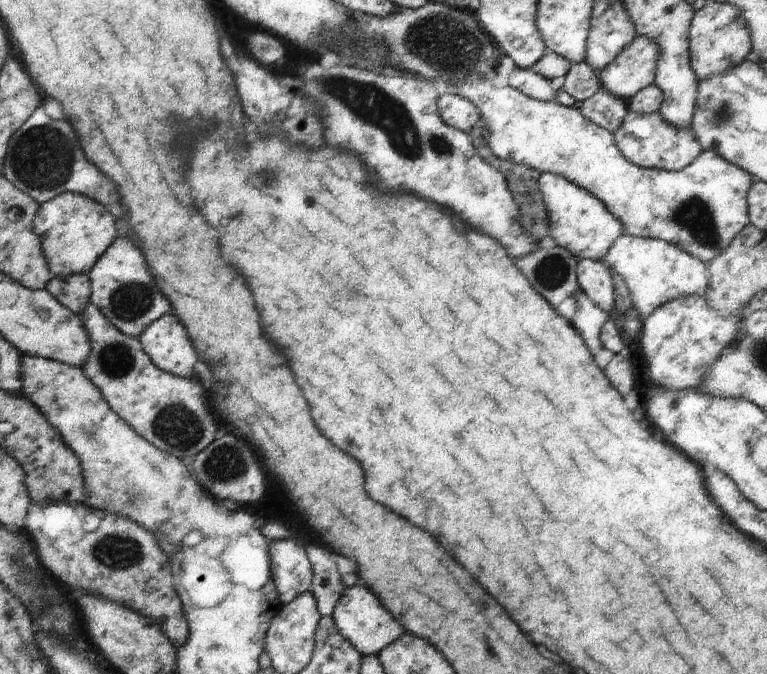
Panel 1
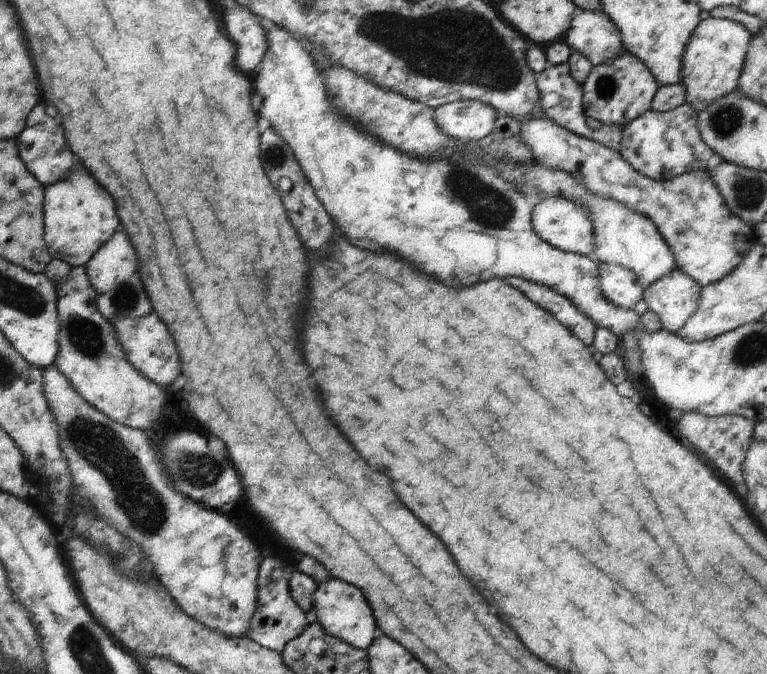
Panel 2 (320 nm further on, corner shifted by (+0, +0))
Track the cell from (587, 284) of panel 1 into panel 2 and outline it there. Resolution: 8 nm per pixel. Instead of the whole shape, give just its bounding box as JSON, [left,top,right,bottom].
[597,262,642,310]

